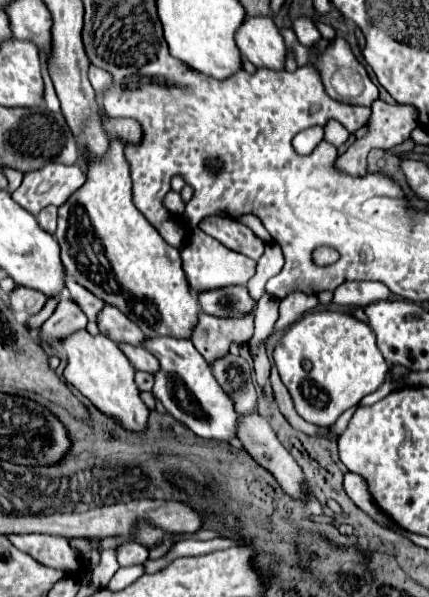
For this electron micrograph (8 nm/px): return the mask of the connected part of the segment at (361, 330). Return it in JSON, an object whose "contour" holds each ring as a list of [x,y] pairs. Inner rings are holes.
{"contour":[[[336,311],[306,313],[290,325],[274,349],[274,363],[298,415],[320,427],[334,425],[346,409],[376,391],[388,369],[386,359],[376,347],[372,329],[356,317]],[[304,361],[312,363],[310,371],[304,369]]]}

